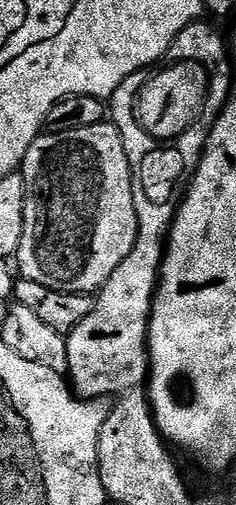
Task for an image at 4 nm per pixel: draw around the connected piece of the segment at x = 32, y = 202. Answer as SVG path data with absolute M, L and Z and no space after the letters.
M104 120L93 128L77 128L73 132L61 132L60 134L40 133L25 156L21 173L25 180L25 232L21 236L21 248L17 255L18 273L29 280L37 280L37 284L45 284L45 288L53 288L57 292L94 295L102 290L103 285L109 280L109 276L113 276L113 272L117 272L121 260L125 260L125 256L129 256L129 252L133 252L135 241L138 240L141 233L137 220L137 208L133 204L131 165L129 156L125 152L125 144L119 135L119 129L110 121Z

